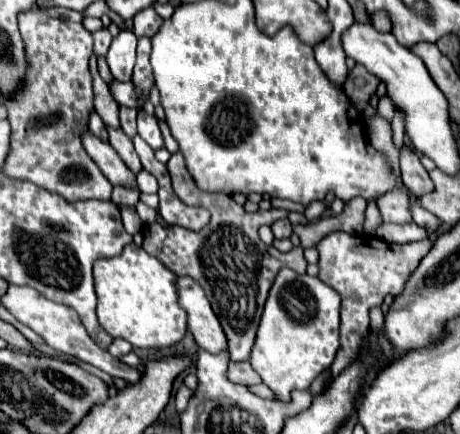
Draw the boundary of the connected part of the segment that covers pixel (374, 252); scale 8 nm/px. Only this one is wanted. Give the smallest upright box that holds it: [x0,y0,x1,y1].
[317,231,433,389]

